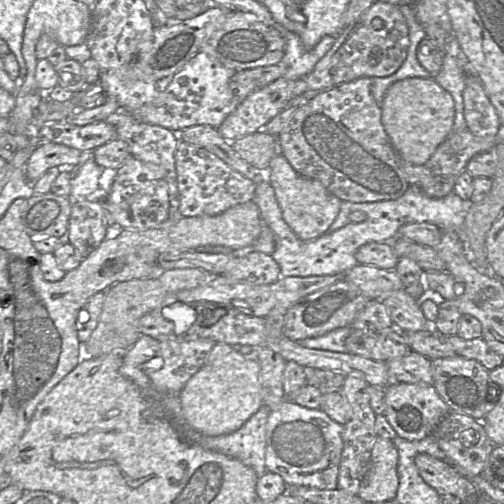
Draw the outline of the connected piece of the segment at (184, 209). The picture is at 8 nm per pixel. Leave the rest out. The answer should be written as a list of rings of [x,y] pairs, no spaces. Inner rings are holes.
[[[180,141],[175,153],[179,206],[183,218],[215,216],[236,205],[253,201],[255,183],[229,167],[205,148]]]

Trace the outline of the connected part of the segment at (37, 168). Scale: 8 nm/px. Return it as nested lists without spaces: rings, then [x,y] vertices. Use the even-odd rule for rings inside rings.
[[[53,142],[40,143],[32,151],[26,162],[25,174],[27,180],[31,184],[34,184],[42,176],[43,173],[45,173],[48,169],[52,167],[57,167],[60,165],[70,165],[70,166],[78,167],[84,160],[84,154],[89,154],[89,153],[83,153],[77,149],[67,147],[62,144],[56,144]]]

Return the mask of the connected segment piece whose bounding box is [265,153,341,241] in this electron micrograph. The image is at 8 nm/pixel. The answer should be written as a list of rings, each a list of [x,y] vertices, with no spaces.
[[[281,153],[273,158],[265,173],[274,188],[283,217],[296,236],[308,241],[325,234],[339,214],[341,200],[318,180],[299,175]]]

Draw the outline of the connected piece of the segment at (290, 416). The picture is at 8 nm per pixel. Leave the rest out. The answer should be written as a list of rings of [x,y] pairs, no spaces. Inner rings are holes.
[[[286,398],[280,407],[277,410],[270,411],[268,416],[266,424],[266,471],[279,474],[286,485],[336,489],[343,451],[343,427],[321,409],[306,408]]]

